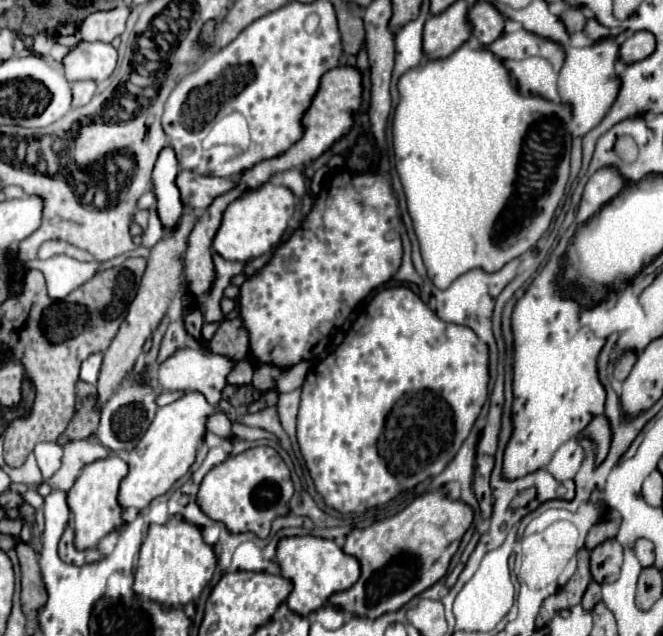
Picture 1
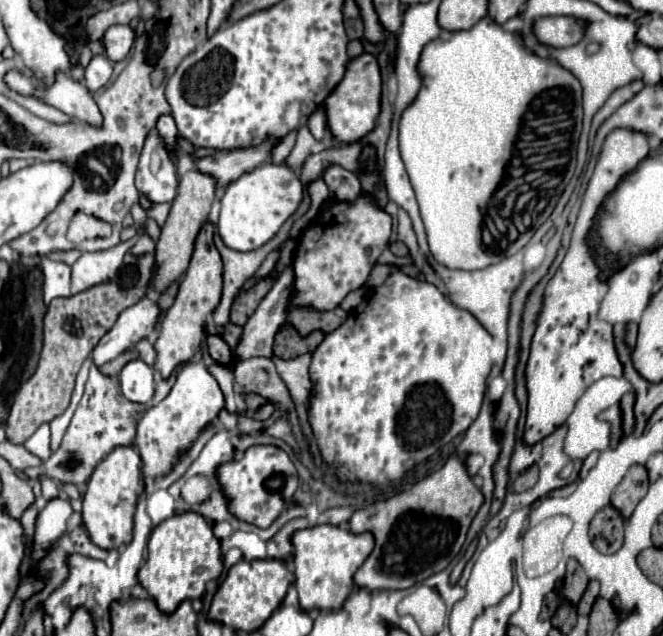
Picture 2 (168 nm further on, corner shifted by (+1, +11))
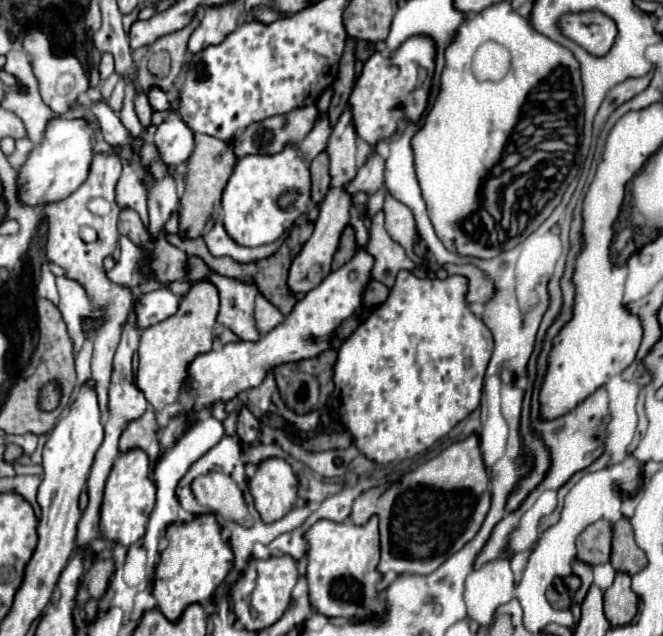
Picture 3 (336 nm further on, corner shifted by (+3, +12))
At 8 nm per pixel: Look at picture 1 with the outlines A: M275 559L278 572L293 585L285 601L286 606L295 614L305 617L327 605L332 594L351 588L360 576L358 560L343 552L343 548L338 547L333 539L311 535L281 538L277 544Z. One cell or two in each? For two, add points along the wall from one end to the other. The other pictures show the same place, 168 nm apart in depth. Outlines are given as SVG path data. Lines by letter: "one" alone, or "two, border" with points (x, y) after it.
A: one

